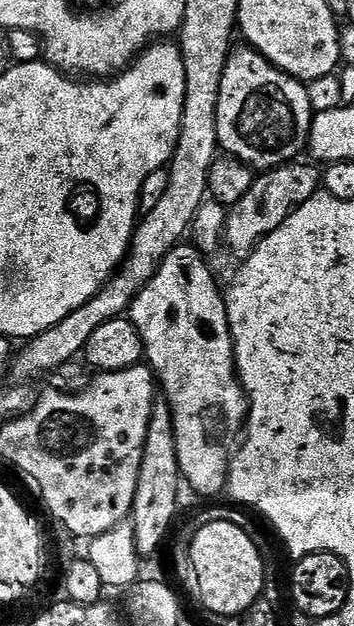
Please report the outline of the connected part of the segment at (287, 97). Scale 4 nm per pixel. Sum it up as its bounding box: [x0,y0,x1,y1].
[217,45,313,172]

